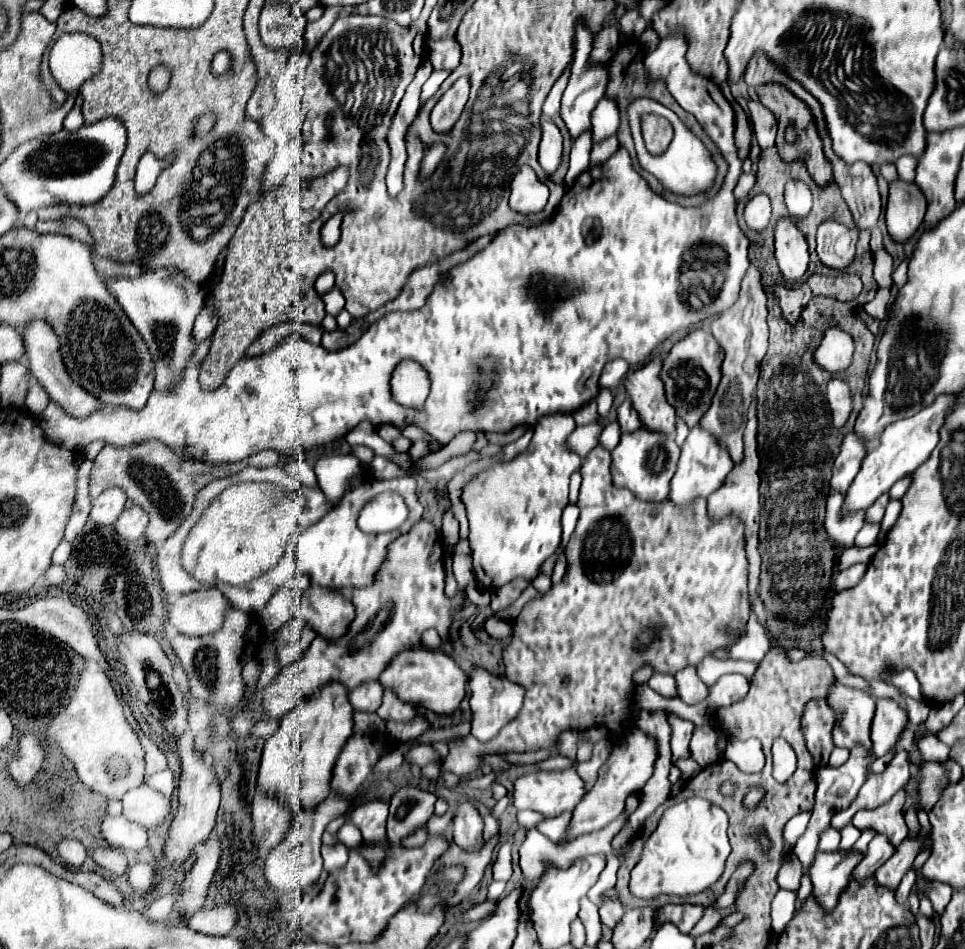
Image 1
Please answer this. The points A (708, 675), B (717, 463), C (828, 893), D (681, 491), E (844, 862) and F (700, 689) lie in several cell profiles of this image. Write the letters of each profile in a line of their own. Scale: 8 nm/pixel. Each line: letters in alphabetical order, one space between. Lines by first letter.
A
B D
C E
F

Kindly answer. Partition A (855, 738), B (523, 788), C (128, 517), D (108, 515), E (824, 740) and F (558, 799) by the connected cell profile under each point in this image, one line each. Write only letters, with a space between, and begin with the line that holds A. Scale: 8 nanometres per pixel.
A
B F
C
D
E

